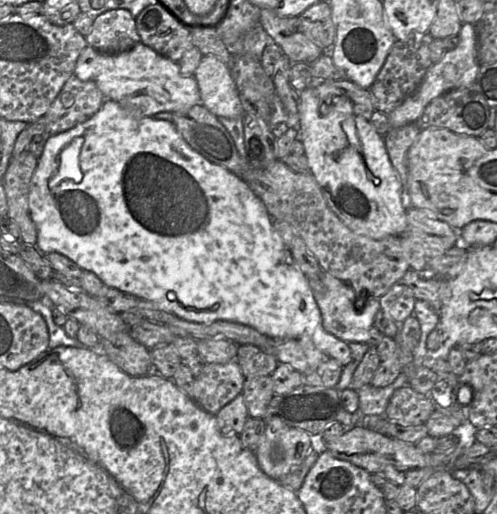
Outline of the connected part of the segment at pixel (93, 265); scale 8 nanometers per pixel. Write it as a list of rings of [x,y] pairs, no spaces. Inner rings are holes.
[[[105,100],[100,110],[74,128],[48,137],[29,192],[29,211],[37,229],[36,247],[43,253],[60,253],[75,262],[83,271],[94,273],[106,286],[153,303],[177,317],[196,323],[233,321],[249,325],[275,338],[310,338],[315,347],[341,366],[350,361],[348,343],[327,332],[320,310],[290,251],[274,228],[274,221],[264,203],[248,184],[233,172],[211,163],[194,151],[181,137],[171,121],[157,120]]]

